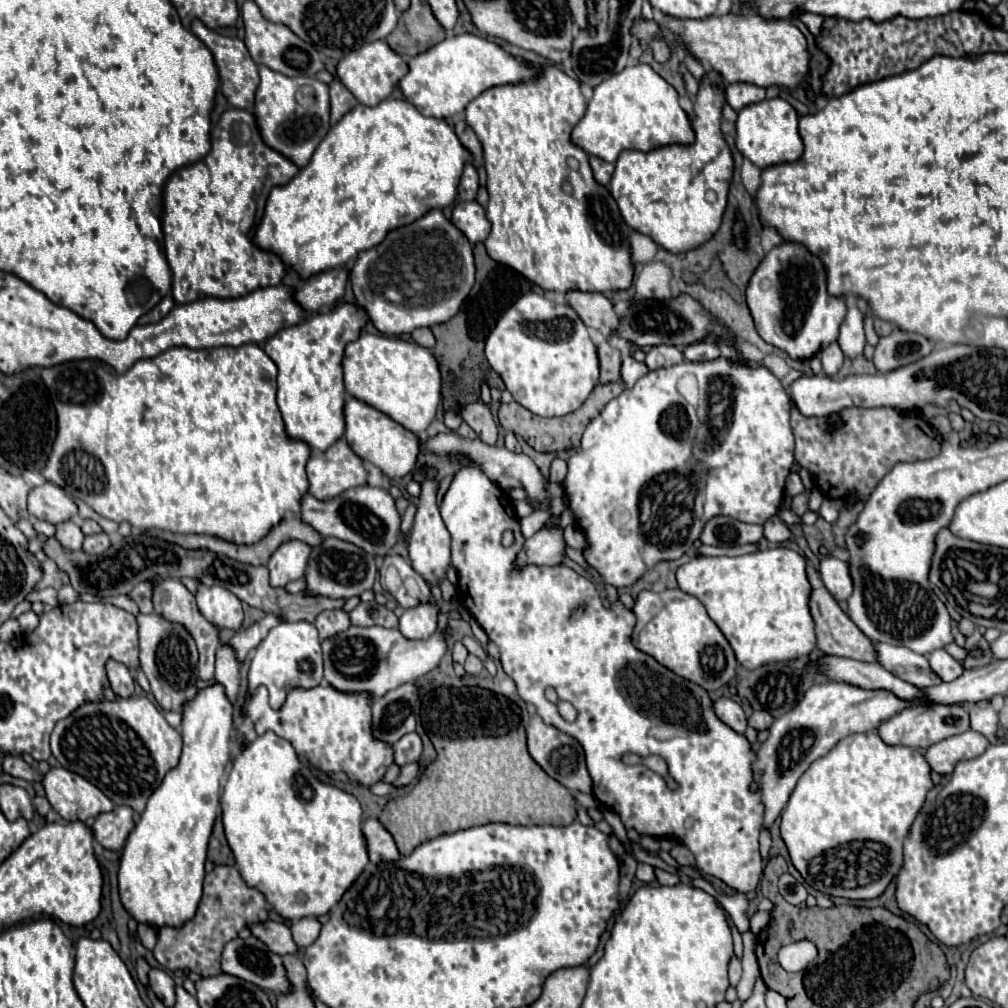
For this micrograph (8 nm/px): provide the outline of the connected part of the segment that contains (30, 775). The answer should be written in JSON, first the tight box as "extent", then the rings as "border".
{"extent":[3,756,41,782],"border":[[[7,756],[7,758],[3,760],[3,772],[5,772],[5,774],[11,774],[11,776],[15,776],[15,778],[29,780],[29,782],[41,780],[39,772],[35,772],[35,770],[33,770],[23,758],[19,758],[19,756]]]}

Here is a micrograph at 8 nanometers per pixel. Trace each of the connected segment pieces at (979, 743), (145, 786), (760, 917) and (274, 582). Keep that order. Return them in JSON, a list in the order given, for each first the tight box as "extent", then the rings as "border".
[{"extent":[925,730,989,776],"border":[[[967,730],[963,734],[957,734],[957,736],[951,736],[951,738],[945,738],[937,744],[933,744],[927,750],[925,760],[929,762],[931,770],[935,770],[941,776],[947,776],[953,772],[957,762],[981,756],[985,752],[987,744],[989,742],[987,742],[987,738],[983,738],[983,734],[979,734],[975,730]]]},{"extent":[51,696,181,814],"border":[[[133,696],[113,702],[89,702],[75,710],[69,718],[59,720],[51,734],[51,752],[57,758],[59,766],[87,778],[93,786],[103,790],[111,802],[127,804],[139,814],[145,810],[147,798],[159,788],[159,782],[163,782],[167,770],[173,770],[179,764],[181,742],[179,732],[167,724],[165,716],[151,700],[145,696]]]},{"extent":[749,910,771,934],"border":[[[759,910],[749,918],[749,922],[751,922],[751,932],[759,934],[759,930],[763,930],[763,926],[767,926],[767,922],[771,922],[771,912],[769,910],[765,910],[765,912]]]},{"extent":[267,540,311,588],"border":[[[289,540],[281,544],[267,564],[271,574],[271,586],[285,588],[289,582],[303,578],[303,570],[307,570],[309,554],[311,548],[305,542]]]}]

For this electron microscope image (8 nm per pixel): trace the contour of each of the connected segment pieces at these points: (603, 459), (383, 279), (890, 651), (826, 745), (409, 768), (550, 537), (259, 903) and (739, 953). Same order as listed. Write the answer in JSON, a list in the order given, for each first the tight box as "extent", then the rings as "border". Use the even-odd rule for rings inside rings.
[{"extent":[565,358,793,588],"border":[[[715,358],[715,360],[707,360],[707,362],[681,362],[663,370],[653,370],[647,376],[643,376],[633,388],[625,388],[625,392],[617,398],[613,398],[605,410],[587,426],[583,438],[581,438],[581,448],[569,458],[569,472],[565,478],[565,492],[567,492],[567,500],[569,506],[575,510],[577,522],[581,526],[581,530],[587,534],[587,542],[589,546],[585,548],[585,558],[587,562],[599,572],[599,576],[603,580],[607,580],[609,584],[613,584],[615,588],[619,586],[631,586],[643,572],[651,570],[657,562],[661,560],[675,560],[681,558],[683,554],[687,554],[695,540],[701,534],[701,528],[707,520],[711,520],[713,516],[731,516],[743,522],[751,522],[751,524],[763,524],[767,518],[775,516],[779,510],[779,502],[783,498],[783,486],[785,486],[785,478],[789,476],[791,464],[793,464],[793,432],[789,426],[789,394],[785,392],[781,380],[765,366],[757,366],[751,368],[745,362],[735,362],[731,358]],[[685,374],[693,374],[697,378],[697,386],[699,386],[699,398],[697,404],[689,404],[683,394],[679,394],[677,386],[679,380]]]},{"extent":[351,200,491,336],"border":[[[475,200],[457,202],[453,222],[441,210],[431,210],[413,224],[389,232],[379,246],[359,254],[353,264],[351,284],[357,304],[367,310],[375,328],[387,336],[411,334],[415,328],[447,322],[459,312],[475,282],[471,244],[483,242],[489,232],[491,224],[485,208]]]},{"extent":[875,642,941,688],"border":[[[877,642],[875,648],[877,648],[879,664],[887,668],[889,672],[893,672],[895,676],[899,676],[901,680],[911,682],[919,688],[939,686],[941,678],[931,670],[925,656],[915,654],[913,650],[907,650],[905,646],[891,646],[883,642]]]},{"extent":[751,682,913,830],"border":[[[827,682],[811,686],[805,698],[791,712],[783,714],[773,722],[773,726],[769,728],[767,742],[761,744],[757,758],[751,764],[753,770],[751,790],[761,794],[761,802],[765,806],[763,828],[771,830],[773,822],[785,810],[797,780],[811,766],[811,762],[829,754],[831,748],[841,738],[855,732],[871,732],[881,722],[889,720],[893,714],[897,714],[907,706],[913,704],[903,702],[885,690],[863,690],[843,682]]]},{"extent":[393,762,421,786],"border":[[[413,762],[413,764],[403,766],[399,778],[397,778],[393,784],[395,784],[395,786],[407,786],[407,784],[411,784],[411,782],[419,776],[419,770],[421,770],[421,764],[419,764],[419,762]]]},{"extent":[517,514,567,566],"border":[[[551,514],[541,530],[537,530],[531,538],[525,540],[523,550],[519,552],[517,564],[535,564],[535,566],[559,566],[567,556],[567,542],[563,536],[563,528],[559,524],[559,516]]]},{"extent":[153,866,267,976],"border":[[[215,866],[205,876],[203,898],[197,916],[183,928],[161,928],[157,934],[157,946],[153,950],[157,962],[167,970],[191,970],[199,976],[215,976],[221,972],[219,960],[223,946],[237,938],[243,926],[253,926],[267,920],[265,898],[259,890],[247,886],[235,866]]]},{"extent":[727,913,743,960],"border":[[[727,913],[727,922],[731,927],[732,932],[732,938],[733,938],[733,947],[734,947],[734,953],[739,958],[739,960],[742,959],[743,956],[743,941],[742,936],[738,932],[735,924],[733,923],[730,915]]]}]

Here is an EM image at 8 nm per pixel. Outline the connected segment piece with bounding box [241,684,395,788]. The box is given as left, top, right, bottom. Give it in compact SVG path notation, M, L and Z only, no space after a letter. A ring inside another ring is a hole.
M327 684L289 690L283 706L273 710L267 688L259 686L253 694L247 694L241 712L251 720L255 734L265 734L267 730L281 734L281 738L293 744L299 758L307 760L313 768L343 770L351 782L371 788L383 780L387 768L395 762L393 748L383 746L371 734L371 704L371 694L343 694Z

